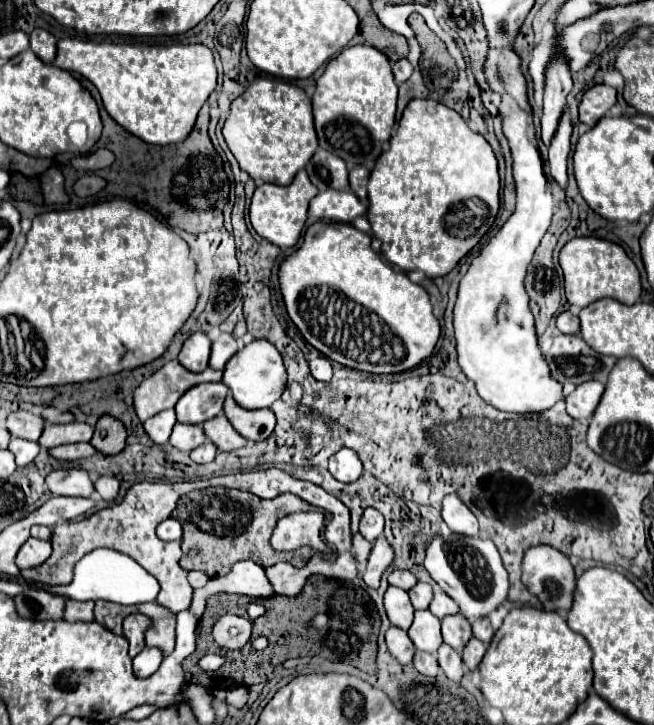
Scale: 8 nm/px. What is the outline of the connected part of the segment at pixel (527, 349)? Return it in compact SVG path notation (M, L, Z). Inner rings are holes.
M523 85L519 95L509 95L503 103L503 133L509 139L511 153L513 153L513 177L517 185L517 209L507 219L507 223L501 227L501 231L481 249L481 255L475 257L469 265L469 271L459 281L457 301L455 301L455 339L457 339L457 353L459 353L459 365L463 373L475 381L477 391L483 401L493 405L499 411L509 413L541 413L545 409L551 409L555 403L565 401L563 385L551 377L551 369L537 345L537 333L535 333L535 319L529 309L529 295L523 287L523 279L527 275L527 267L531 263L531 257L535 249L539 247L539 241L543 239L551 215L553 215L553 197L551 197L551 185L547 185L547 177L543 173L543 161L537 151L537 139L533 129L533 117L531 107L527 103L527 89Z

